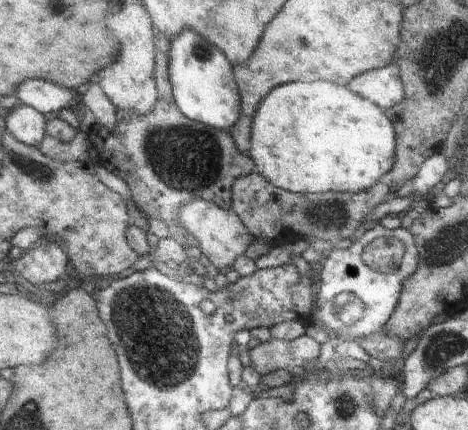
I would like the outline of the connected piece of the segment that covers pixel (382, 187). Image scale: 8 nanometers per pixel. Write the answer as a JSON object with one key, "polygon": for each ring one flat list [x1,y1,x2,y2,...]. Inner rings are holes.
{"polygon":[[262,174,240,176,232,187,231,210,242,220,248,234,263,239,271,246,293,243,299,239,318,238,347,244,364,218,379,204,385,202,394,188,383,177,372,188,354,194,342,192,290,193,275,188]]}

